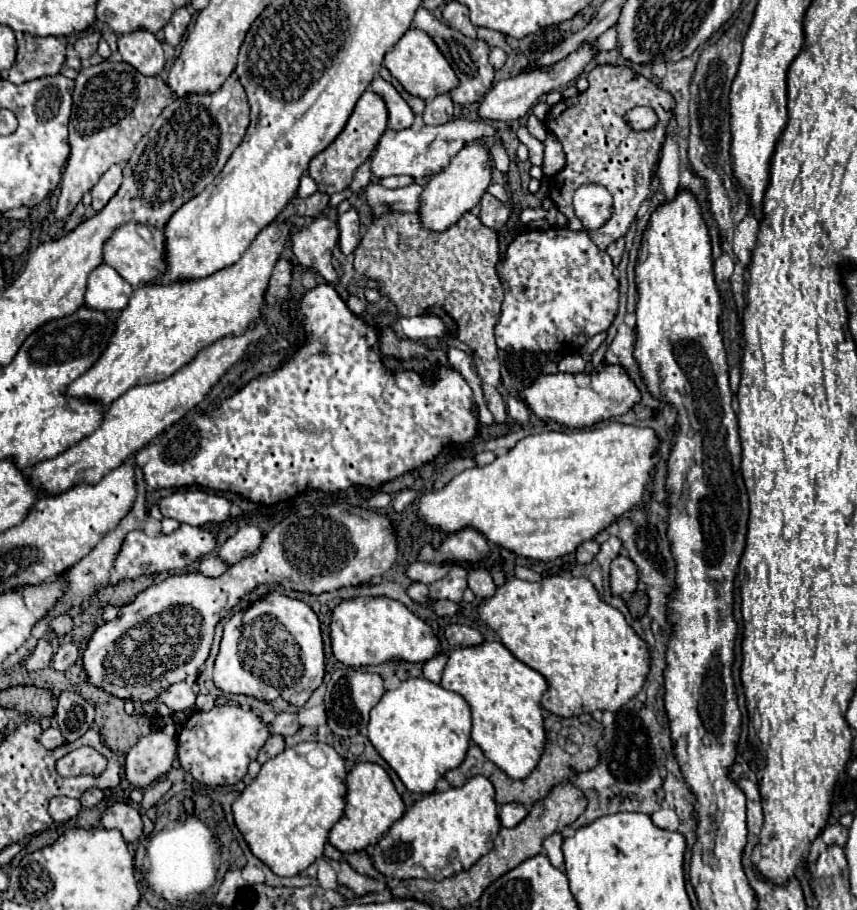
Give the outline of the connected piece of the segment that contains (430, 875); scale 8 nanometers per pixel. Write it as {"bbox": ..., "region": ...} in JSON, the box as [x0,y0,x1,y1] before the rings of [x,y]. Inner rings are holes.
{"bbox":[366,775,500,881],"region":[[[476,775],[462,787],[444,793],[436,791],[416,801],[376,845],[366,849],[366,853],[372,867],[384,877],[442,881],[454,873],[470,869],[482,855],[486,855],[492,849],[498,831],[500,823],[496,815],[494,787],[486,777]]]}

